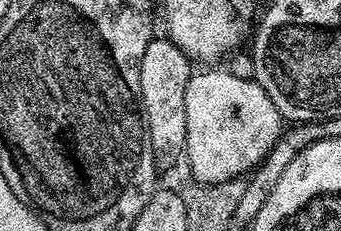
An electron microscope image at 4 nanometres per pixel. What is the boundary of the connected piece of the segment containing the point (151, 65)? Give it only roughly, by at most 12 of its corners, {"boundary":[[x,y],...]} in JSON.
{"boundary":[[169,39],[141,57],[141,108],[156,162],[187,148],[192,62]]}

